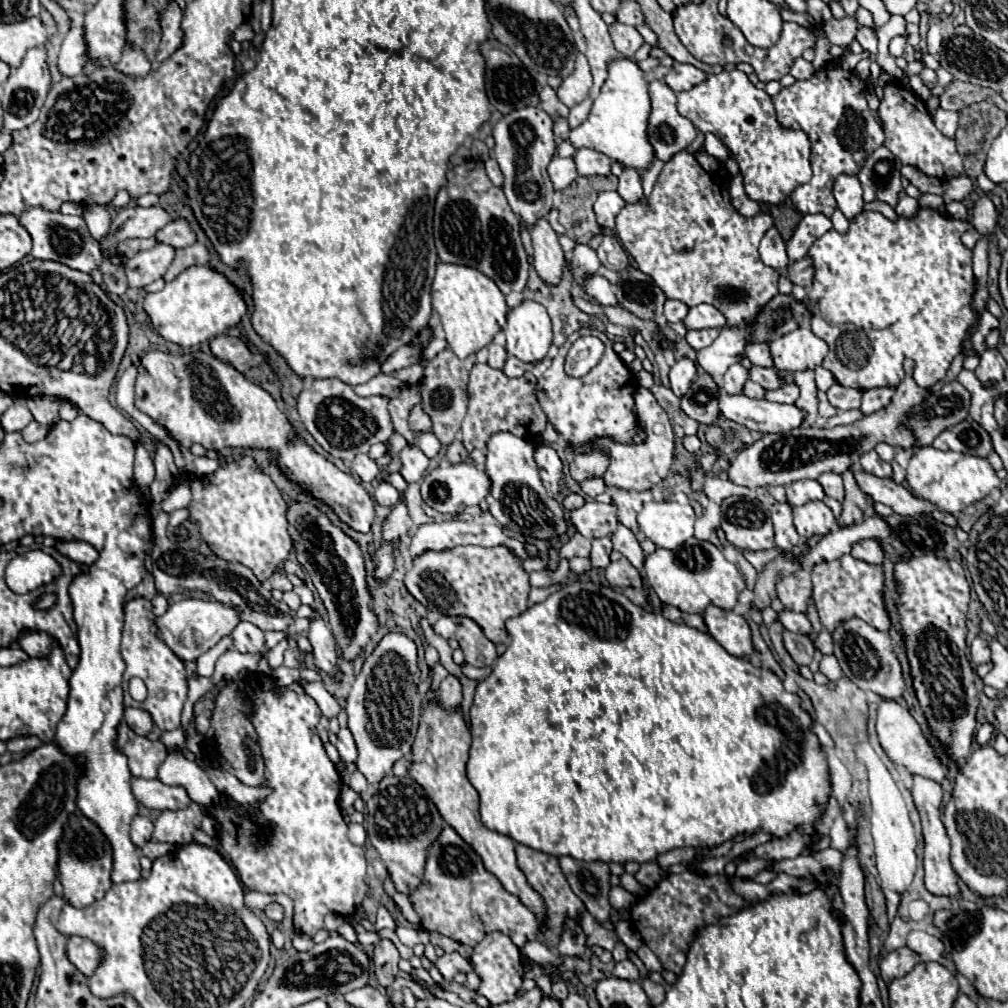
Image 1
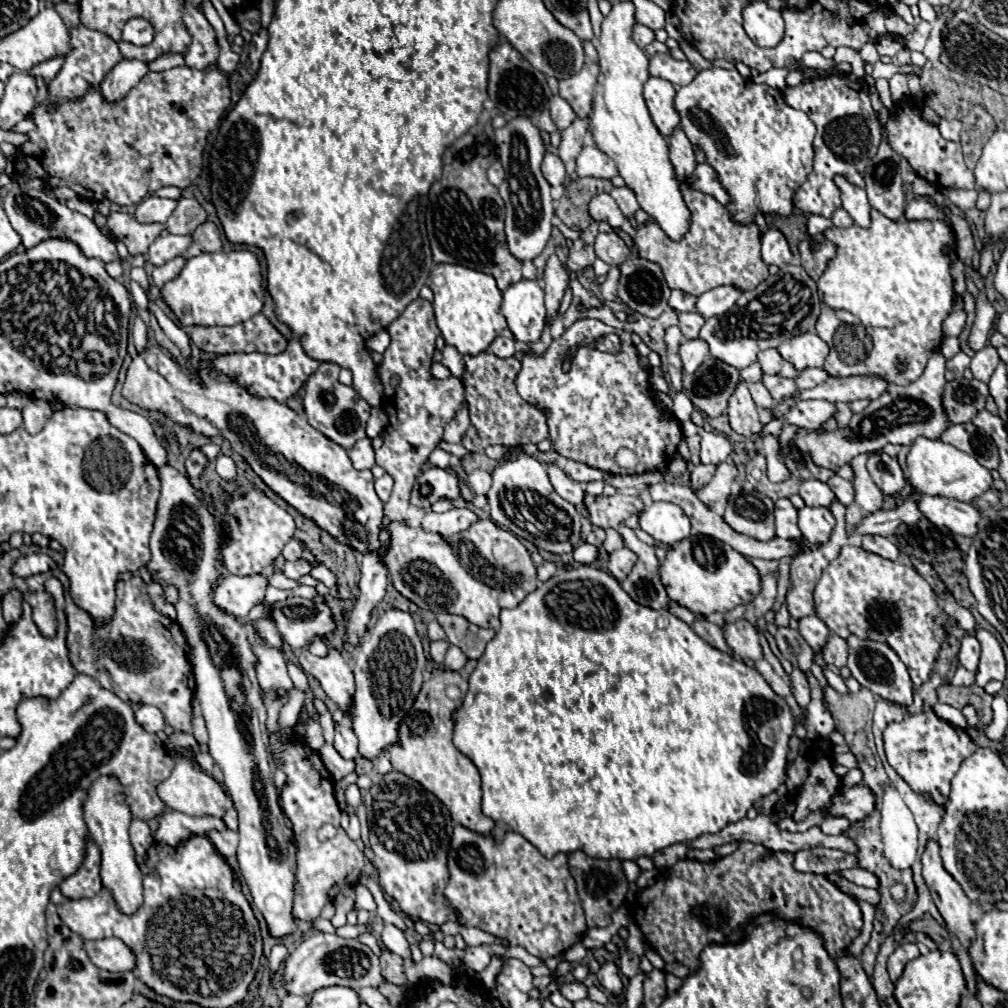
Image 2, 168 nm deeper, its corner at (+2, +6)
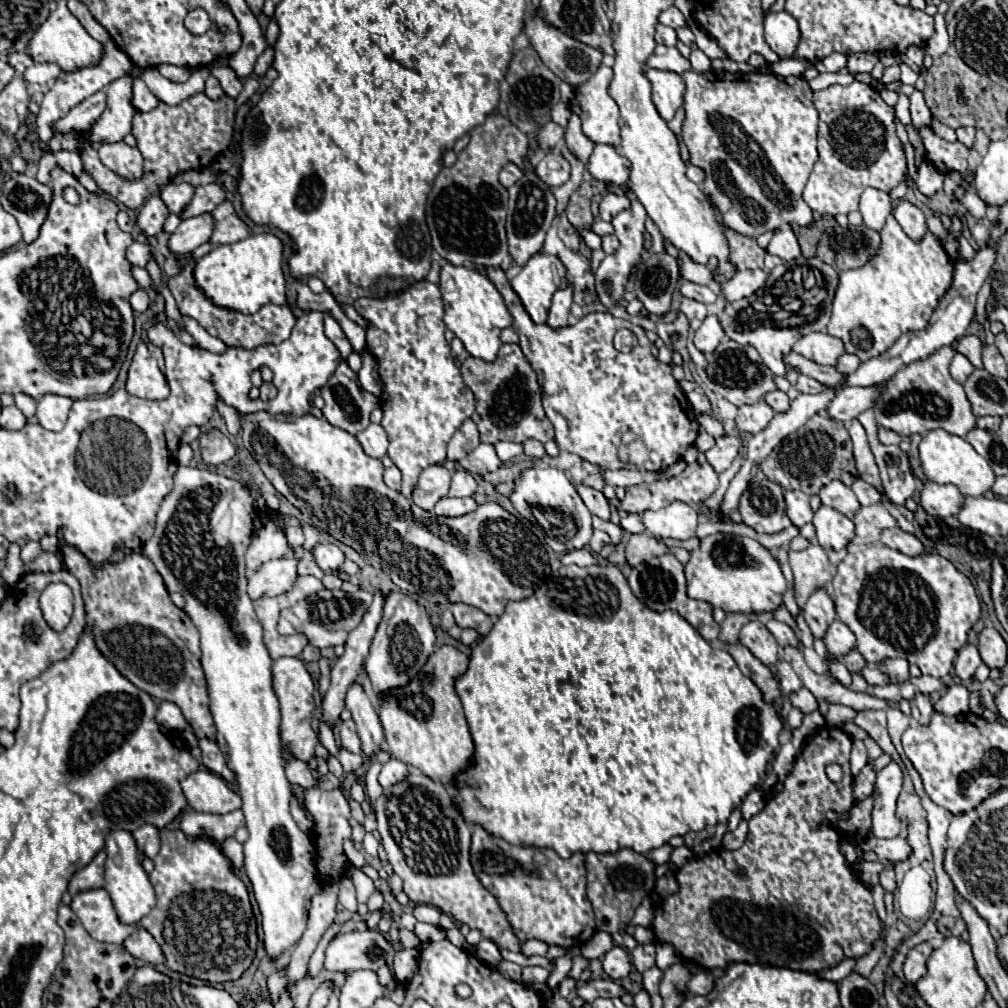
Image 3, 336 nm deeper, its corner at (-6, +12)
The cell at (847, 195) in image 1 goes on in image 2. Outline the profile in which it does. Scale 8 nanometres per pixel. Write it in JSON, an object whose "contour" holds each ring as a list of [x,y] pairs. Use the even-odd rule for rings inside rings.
{"contour":[[[840,175],[836,177],[836,185],[842,193],[842,207],[850,213],[854,223],[860,225],[860,227],[868,227],[868,223],[870,223],[870,203],[866,199],[866,191],[858,185],[852,185],[850,181],[846,181]]]}

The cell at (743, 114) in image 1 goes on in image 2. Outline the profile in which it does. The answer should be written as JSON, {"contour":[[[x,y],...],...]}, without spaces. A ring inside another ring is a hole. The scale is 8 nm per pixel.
{"contour":[[[718,67],[700,71],[690,85],[676,85],[674,107],[680,113],[680,127],[690,139],[692,147],[706,151],[706,161],[716,169],[720,183],[728,191],[730,203],[726,207],[730,209],[732,219],[738,223],[750,223],[756,211],[778,215],[792,213],[792,197],[804,183],[806,175],[812,171],[814,157],[812,141],[816,135],[816,125],[804,111],[788,107],[778,89],[744,79],[738,69]]]}

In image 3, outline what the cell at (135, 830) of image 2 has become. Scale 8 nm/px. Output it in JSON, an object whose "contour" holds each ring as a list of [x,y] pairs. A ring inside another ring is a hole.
{"contour":[[[142,825],[140,829],[136,829],[132,833],[136,847],[140,853],[144,853],[146,857],[154,859],[158,849],[160,849],[160,837],[158,837],[158,829],[154,825]]]}

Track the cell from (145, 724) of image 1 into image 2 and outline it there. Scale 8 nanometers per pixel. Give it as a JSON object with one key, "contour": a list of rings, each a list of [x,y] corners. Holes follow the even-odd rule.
{"contour":[[[140,705],[134,711],[134,717],[136,717],[138,725],[142,725],[150,733],[158,733],[158,731],[162,731],[166,727],[166,721],[164,721],[160,709],[156,709],[152,705]]]}

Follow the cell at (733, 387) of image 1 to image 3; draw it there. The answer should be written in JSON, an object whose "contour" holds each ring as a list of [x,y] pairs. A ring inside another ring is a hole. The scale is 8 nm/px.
{"contour":[[[760,403],[760,405],[742,405],[738,409],[738,417],[736,417],[736,427],[744,433],[756,435],[760,433],[774,417],[774,411],[768,403]]]}

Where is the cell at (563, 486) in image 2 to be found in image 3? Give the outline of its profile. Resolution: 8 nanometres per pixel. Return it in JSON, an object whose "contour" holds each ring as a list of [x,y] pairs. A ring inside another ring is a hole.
{"contour":[[[576,485],[576,491],[578,491],[578,495],[582,497],[584,505],[588,507],[588,511],[592,515],[596,515],[596,517],[600,517],[604,521],[610,521],[610,505],[608,505],[606,497],[600,491],[590,489],[586,485]]]}

